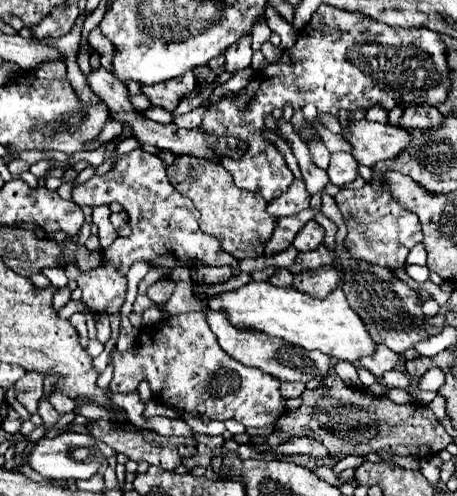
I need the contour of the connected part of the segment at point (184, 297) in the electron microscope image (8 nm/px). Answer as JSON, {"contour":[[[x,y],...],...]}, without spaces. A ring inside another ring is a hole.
{"contour":[[[176,266],[170,274],[170,278],[176,282],[176,290],[172,292],[168,304],[164,306],[164,312],[168,316],[178,314],[178,312],[192,312],[192,310],[202,310],[202,304],[192,296],[194,284],[190,280],[190,270],[184,266]]]}

